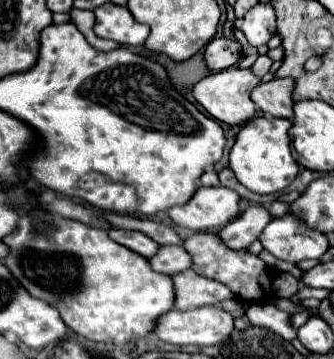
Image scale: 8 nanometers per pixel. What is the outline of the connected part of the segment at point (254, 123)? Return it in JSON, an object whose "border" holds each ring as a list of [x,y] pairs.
{"border":[[[255,117],[243,125],[239,131],[235,145],[229,153],[229,165],[235,171],[235,177],[241,185],[255,193],[279,193],[291,185],[295,175],[299,173],[299,165],[291,155],[291,129],[289,119],[275,117]]]}

